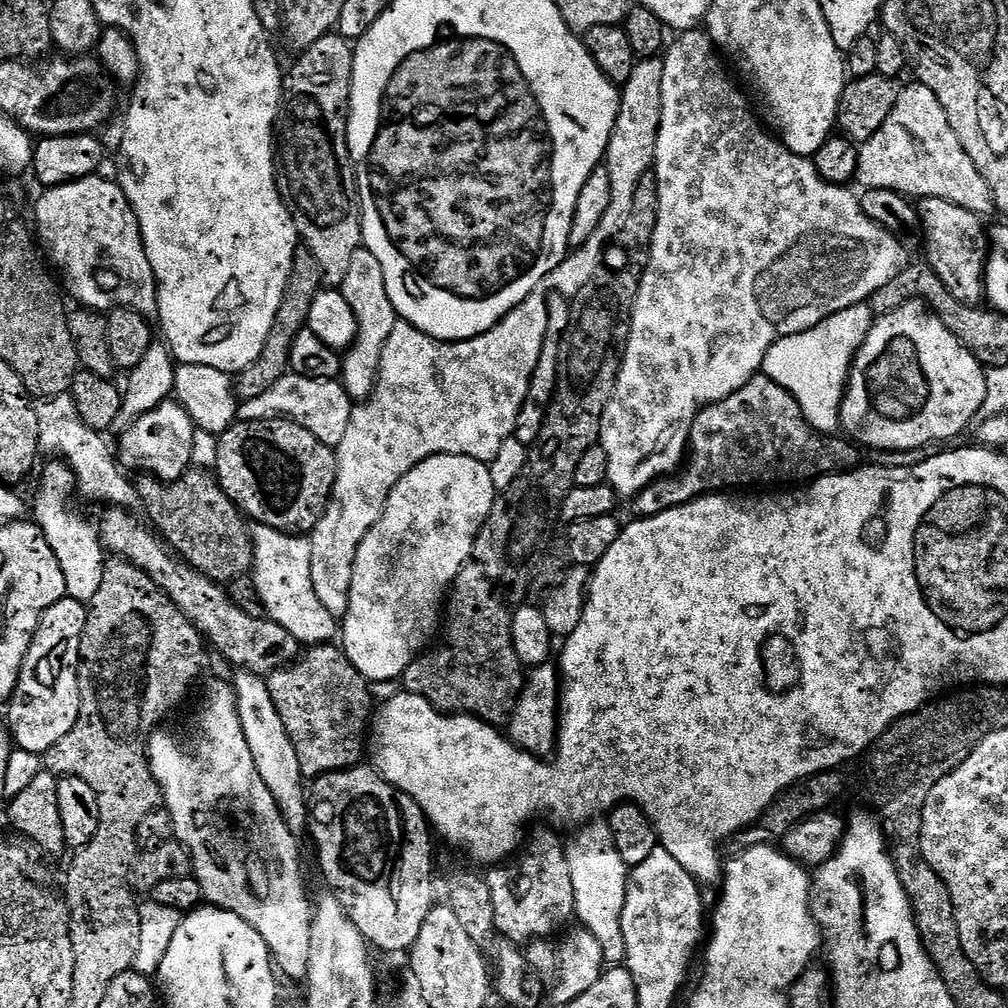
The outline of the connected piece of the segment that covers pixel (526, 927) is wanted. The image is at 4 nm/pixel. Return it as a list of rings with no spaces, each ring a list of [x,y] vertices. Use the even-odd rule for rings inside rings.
[[[534,832],[525,839],[514,858],[493,867],[489,871],[492,873],[487,873],[486,876],[492,891],[496,931],[503,939],[519,946],[526,946],[531,940],[555,937],[555,932],[563,924],[571,925],[576,915],[574,882],[570,882],[570,862],[565,841],[563,839],[560,841],[552,832]]]

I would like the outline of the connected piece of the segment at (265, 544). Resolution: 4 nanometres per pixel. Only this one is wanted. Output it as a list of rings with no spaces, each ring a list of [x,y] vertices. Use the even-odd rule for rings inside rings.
[[[253,523],[252,545],[256,551],[256,563],[250,573],[250,580],[256,583],[256,592],[264,603],[267,619],[278,622],[294,638],[309,645],[327,644],[338,636],[338,620],[318,602],[314,582],[310,576],[312,542],[300,534],[279,532],[265,524]]]

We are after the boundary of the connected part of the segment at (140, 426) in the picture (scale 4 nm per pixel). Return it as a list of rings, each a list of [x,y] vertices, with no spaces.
[[[180,403],[157,404],[154,410],[127,425],[123,431],[120,450],[118,448],[119,455],[124,455],[134,467],[144,468],[140,470],[155,476],[156,479],[165,482],[177,480],[193,467],[191,451],[194,450],[194,442],[198,438],[198,429]]]

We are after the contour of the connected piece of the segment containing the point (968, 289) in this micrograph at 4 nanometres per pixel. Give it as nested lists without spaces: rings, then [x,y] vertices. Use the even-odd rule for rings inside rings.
[[[946,203],[946,214],[934,226],[926,229],[928,235],[928,267],[942,278],[942,286],[958,298],[958,302],[979,305],[985,299],[984,262],[988,258],[990,236],[984,232],[985,217],[979,212],[971,212],[956,204]]]

